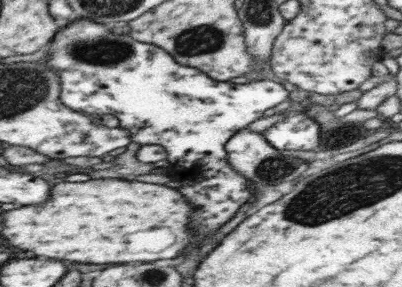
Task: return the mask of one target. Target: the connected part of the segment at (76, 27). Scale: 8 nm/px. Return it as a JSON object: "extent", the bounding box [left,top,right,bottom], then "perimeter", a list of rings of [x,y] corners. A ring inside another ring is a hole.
{"extent":[45,18,288,253],"perimeter":[[[86,18],[73,19],[56,32],[45,64],[60,75],[60,99],[66,107],[90,115],[114,115],[120,127],[130,131],[132,143],[162,145],[170,165],[180,167],[184,177],[196,169],[196,179],[200,177],[200,182],[178,189],[194,205],[194,221],[190,223],[194,237],[186,247],[188,253],[206,235],[226,225],[252,197],[250,179],[242,177],[226,157],[226,141],[236,131],[260,119],[268,109],[288,101],[288,90],[271,80],[245,84],[214,81],[194,67],[178,65],[160,47],[138,43],[130,35],[116,35],[112,31],[115,30],[110,30],[107,24]]]}

